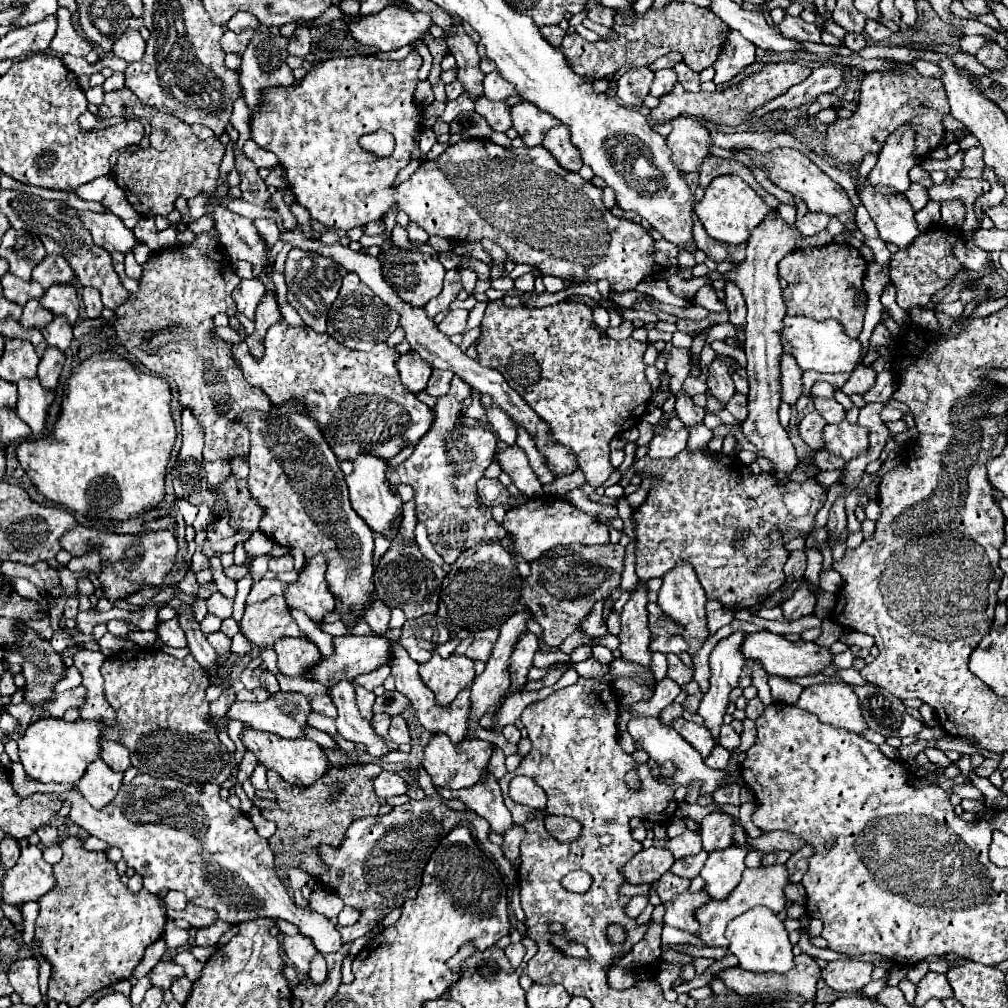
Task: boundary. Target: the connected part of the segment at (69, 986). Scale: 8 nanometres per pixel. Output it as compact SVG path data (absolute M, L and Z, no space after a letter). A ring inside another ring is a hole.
M62 837L58 845L64 851L64 857L54 865L54 875L58 885L38 899L40 915L36 919L34 939L40 945L40 953L52 965L52 977L48 987L48 997L58 1003L64 1001L70 1007L78 1007L94 991L110 987L122 979L128 979L134 967L140 963L144 949L158 941L164 933L166 909L158 905L158 897L150 891L140 889L132 893L116 873L116 863L112 863L104 851L86 851L82 847L84 839L80 837Z

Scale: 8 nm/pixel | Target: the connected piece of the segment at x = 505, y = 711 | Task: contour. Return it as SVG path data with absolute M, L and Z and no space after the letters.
M542 687L542 689L538 689L538 691L520 691L520 693L516 693L516 695L510 695L510 697L506 699L506 703L502 705L500 713L496 715L498 729L496 729L494 733L502 731L502 727L504 727L506 723L514 723L530 703L540 701L540 699L546 699L550 693L554 693L552 687Z

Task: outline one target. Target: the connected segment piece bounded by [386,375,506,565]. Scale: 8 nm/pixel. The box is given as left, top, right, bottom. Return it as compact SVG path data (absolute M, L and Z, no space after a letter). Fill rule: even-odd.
M454 375L448 395L440 397L434 407L434 423L424 439L420 439L414 453L400 467L386 473L392 485L406 483L414 487L418 521L428 527L428 539L438 555L450 565L466 549L478 543L502 541L506 537L506 531L494 521L490 509L480 503L476 491L476 483L484 477L484 471L496 453L496 437L488 429L462 425L462 401L468 395L468 383Z

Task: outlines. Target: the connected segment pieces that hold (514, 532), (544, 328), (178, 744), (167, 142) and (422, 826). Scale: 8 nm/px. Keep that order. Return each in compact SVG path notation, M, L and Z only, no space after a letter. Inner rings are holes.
M542 495L536 499L530 499L526 505L512 509L504 517L502 525L508 535L514 537L508 551L520 551L526 561L538 559L544 551L556 545L568 545L568 543L582 543L582 545L604 545L608 543L608 527L604 521L584 513L580 507L572 505L570 501L564 501L560 497Z
M502 299L490 301L476 339L478 361L504 375L508 385L548 423L552 439L578 457L578 467L584 471L588 483L600 487L614 471L610 465L610 441L642 419L646 403L652 397L652 385L646 379L642 363L646 343L638 343L632 337L624 341L610 339L594 323L592 307L584 303L564 303L560 315L556 315L556 307L560 307L560 303L538 309L526 305L506 307Z
M126 651L104 661L102 677L106 699L118 713L114 727L102 723L104 737L128 747L134 767L152 777L186 779L188 783L222 785L232 775L230 753L218 741L214 727L204 723L210 705L206 701L210 677L192 655L182 661L162 651L152 655Z
M126 87L104 95L104 103L98 109L98 119L110 119L128 113L138 119L148 119L152 127L150 145L140 151L122 153L114 167L114 181L126 193L126 199L134 207L134 211L144 217L168 217L174 211L176 197L196 197L200 193L212 195L216 191L218 169L224 157L224 145L216 137L200 141L192 133L190 125L176 119L174 115L142 105L136 95L132 95L132 91L128 91Z
M440 795L424 797L420 801L408 801L400 807L394 807L388 815L364 817L358 819L358 823L354 821L348 827L340 847L320 845L320 859L328 867L328 871L318 877L320 883L332 889L344 901L344 905L360 911L360 919L352 927L336 926L342 933L344 943L352 943L360 935L366 935L382 921L384 915L388 915L396 907L402 907L408 897L416 897L422 871L432 851L438 847L440 839L444 839L444 835L448 835L448 831L452 831L458 823L470 823L472 827L476 827L477 839L483 849L496 860L510 883L515 884L517 873L512 869L510 861L504 857L500 846L488 841L488 822L472 811L454 811L446 807Z

